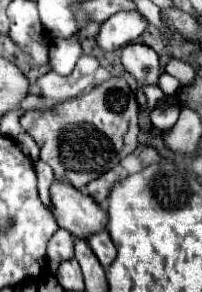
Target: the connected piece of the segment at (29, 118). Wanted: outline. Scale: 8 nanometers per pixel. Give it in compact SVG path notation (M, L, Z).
M110 78L98 86L92 86L82 96L58 104L52 110L26 112L20 118L20 124L38 144L38 158L54 170L56 180L68 180L80 190L90 180L96 180L120 162L122 138L128 130L132 114L136 114L138 108L140 104L136 104L126 80Z

